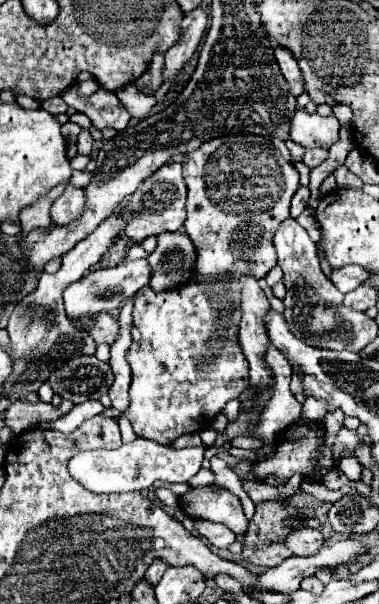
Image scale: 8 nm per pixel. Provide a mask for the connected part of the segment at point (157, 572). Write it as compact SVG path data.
M155 557L153 559L153 563L149 565L149 569L147 569L147 581L151 581L151 585L155 585L157 583L157 579L161 579L163 577L163 573L165 573L165 569L169 569L169 563L165 561L165 559L161 559L161 557Z

